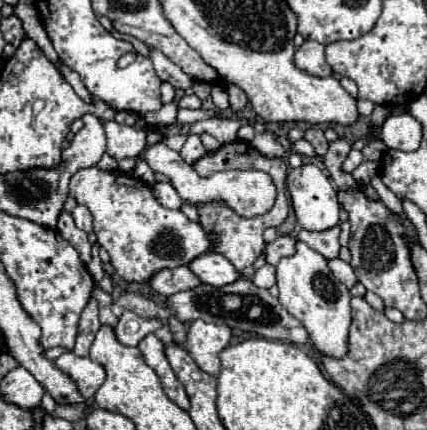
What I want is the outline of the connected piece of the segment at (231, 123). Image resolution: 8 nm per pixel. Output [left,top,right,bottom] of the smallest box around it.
[190,118,252,144]

